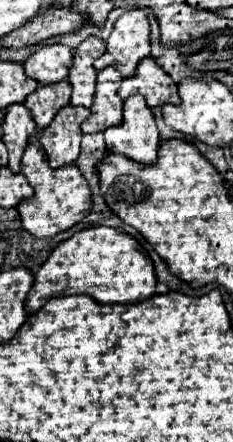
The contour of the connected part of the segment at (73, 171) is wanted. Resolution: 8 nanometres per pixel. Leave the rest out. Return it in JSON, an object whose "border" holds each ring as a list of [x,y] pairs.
{"border":[[[38,141],[28,143],[22,163],[20,163],[20,169],[26,175],[30,187],[34,189],[34,195],[30,199],[18,203],[18,213],[20,213],[22,225],[32,235],[36,235],[40,239],[54,237],[56,233],[70,229],[72,225],[76,225],[78,221],[82,221],[90,213],[90,207],[92,207],[90,189],[88,189],[86,179],[78,171],[78,167],[66,165],[66,167],[52,169],[48,165],[46,155],[42,153],[42,145],[38,145]]]}

